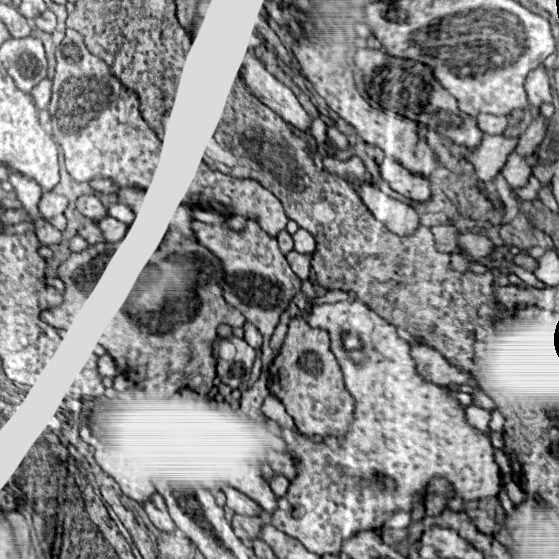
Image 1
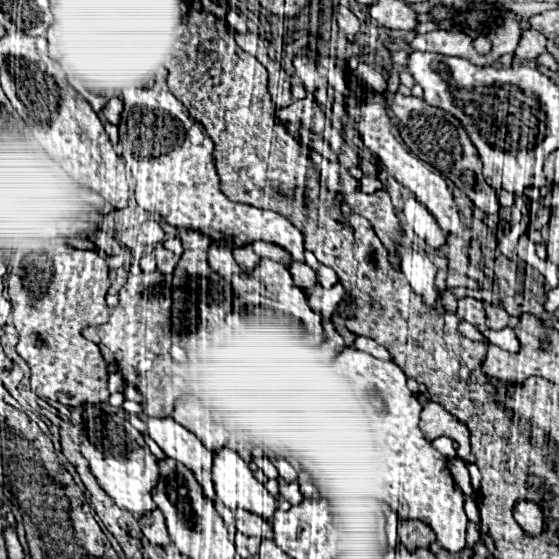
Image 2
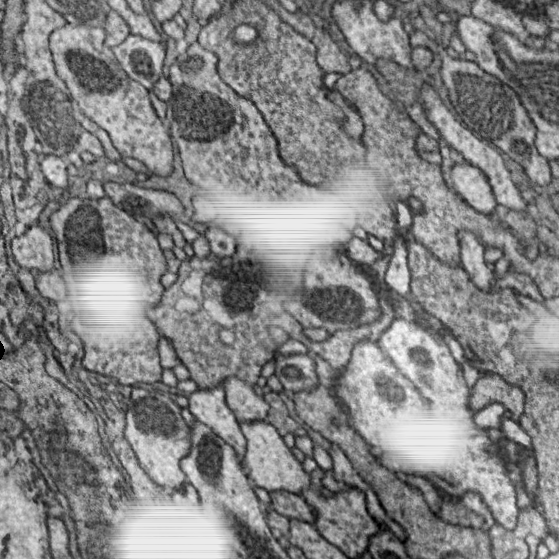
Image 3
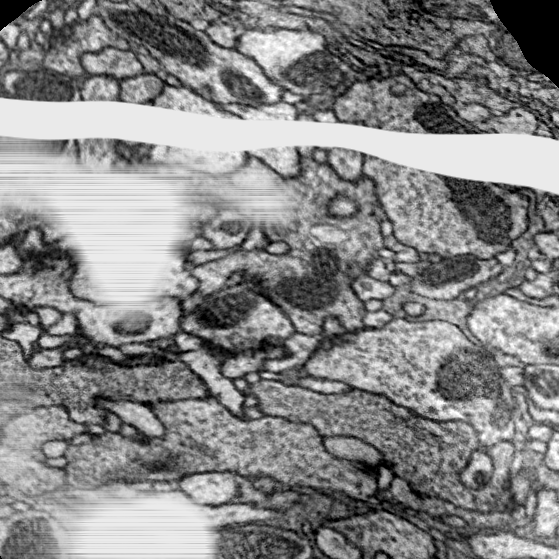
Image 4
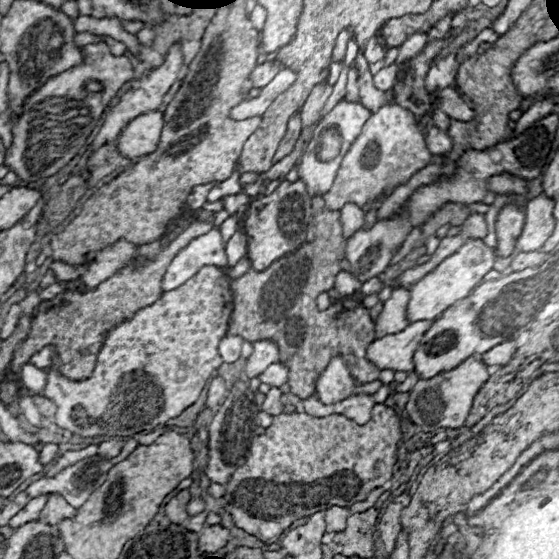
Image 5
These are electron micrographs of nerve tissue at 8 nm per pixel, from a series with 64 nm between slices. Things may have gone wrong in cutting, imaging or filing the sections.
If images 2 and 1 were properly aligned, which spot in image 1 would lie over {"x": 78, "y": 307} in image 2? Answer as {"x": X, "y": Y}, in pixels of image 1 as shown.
{"x": 29, "y": 292}

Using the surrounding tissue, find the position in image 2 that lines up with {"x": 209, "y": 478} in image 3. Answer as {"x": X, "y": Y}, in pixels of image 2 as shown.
{"x": 175, "y": 499}

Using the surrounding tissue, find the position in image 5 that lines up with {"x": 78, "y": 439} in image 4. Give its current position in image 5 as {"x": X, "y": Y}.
{"x": 258, "y": 45}

